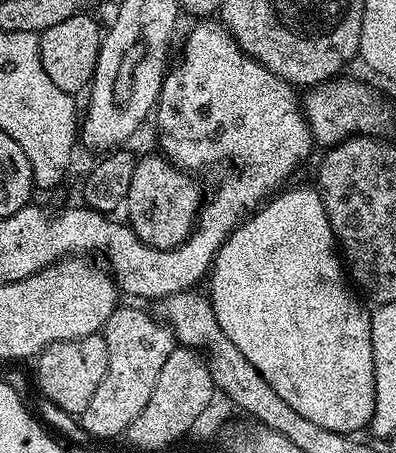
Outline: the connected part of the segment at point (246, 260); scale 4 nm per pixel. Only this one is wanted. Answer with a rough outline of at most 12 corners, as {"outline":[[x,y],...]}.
{"outline":[[312,187],[273,195],[210,273],[226,338],[282,402],[356,434],[369,309]]}

